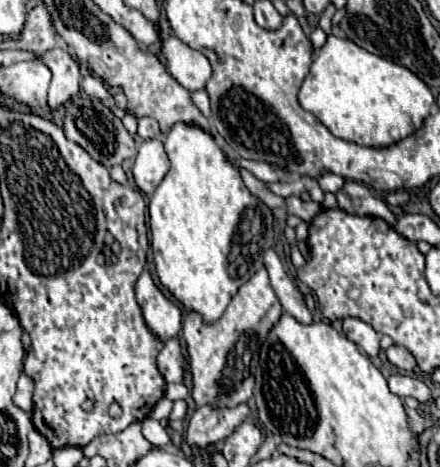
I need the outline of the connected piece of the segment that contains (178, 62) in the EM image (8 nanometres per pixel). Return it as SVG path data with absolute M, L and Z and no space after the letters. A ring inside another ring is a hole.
M171 36L171 38L163 40L163 54L167 58L169 74L183 88L187 88L189 92L197 92L197 90L205 88L213 70L211 70L209 60L201 52L191 50L179 38Z

